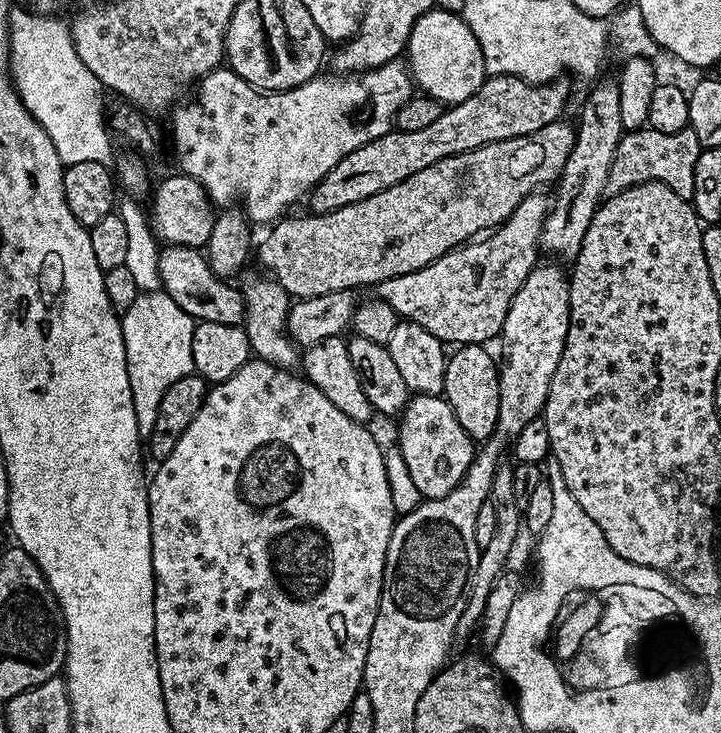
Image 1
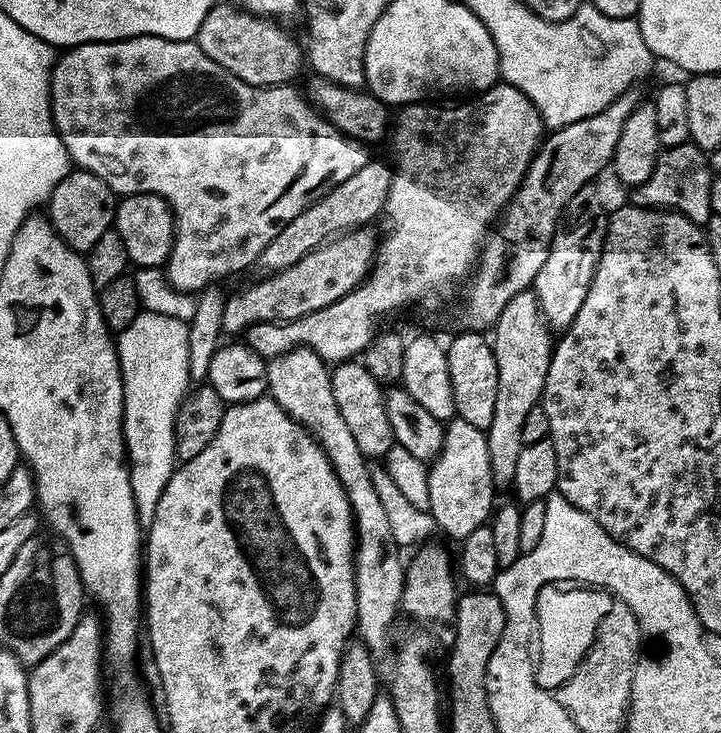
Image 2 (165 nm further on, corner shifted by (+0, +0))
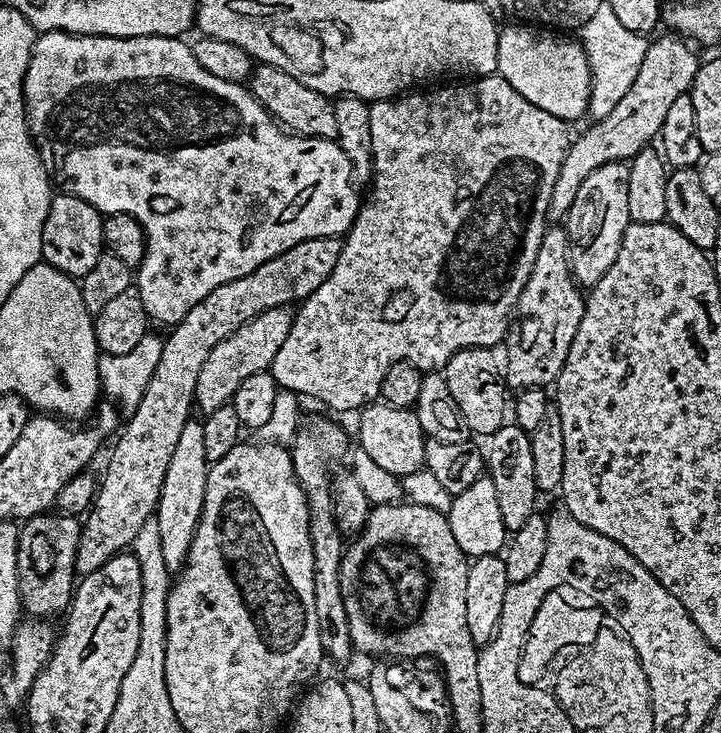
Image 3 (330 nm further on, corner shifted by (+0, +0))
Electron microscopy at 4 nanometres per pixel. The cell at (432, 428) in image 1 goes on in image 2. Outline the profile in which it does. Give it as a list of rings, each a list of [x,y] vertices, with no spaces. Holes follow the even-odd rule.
[[[453,418],[444,429],[442,450],[428,469],[430,504],[428,511],[436,519],[441,533],[462,542],[466,534],[485,527],[494,511],[494,485],[490,470],[490,450],[485,429]]]

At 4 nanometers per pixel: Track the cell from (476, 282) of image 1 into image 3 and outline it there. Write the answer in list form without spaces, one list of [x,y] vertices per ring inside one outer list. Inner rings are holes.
[[[676,34],[666,35],[649,43],[633,85],[626,90],[625,97],[614,109],[610,110],[610,114],[604,119],[593,121],[577,139],[575,137],[569,143],[548,207],[548,215],[553,221],[560,222],[567,217],[578,194],[578,186],[582,186],[582,182],[586,182],[586,178],[590,178],[598,166],[606,166],[615,160],[630,160],[638,151],[647,147],[659,135],[671,103],[692,87],[700,58],[697,58],[685,39]]]

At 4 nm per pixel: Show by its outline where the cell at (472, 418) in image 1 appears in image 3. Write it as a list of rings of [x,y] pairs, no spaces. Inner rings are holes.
[[[463,348],[458,350],[450,358],[450,362],[444,365],[442,375],[446,386],[450,386],[450,395],[454,398],[454,402],[458,402],[458,410],[462,414],[469,433],[476,435],[477,432],[481,438],[487,438],[494,435],[505,424],[506,380],[502,375],[501,365],[498,363],[497,353],[493,349]]]

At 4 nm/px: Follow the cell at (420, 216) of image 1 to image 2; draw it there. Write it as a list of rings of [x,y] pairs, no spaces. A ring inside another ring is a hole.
[[[368,226],[353,228],[352,231],[343,233],[321,244],[320,247],[310,250],[310,254],[298,258],[298,262],[294,262],[294,266],[290,266],[281,272],[265,275],[260,278],[264,280],[258,281],[257,284],[252,284],[249,288],[234,293],[233,296],[229,295],[224,301],[224,313],[222,314],[225,333],[243,333],[250,325],[261,324],[262,322],[297,320],[306,314],[322,310],[326,306],[338,302],[338,298],[350,294],[372,271],[378,247],[377,233],[372,233],[372,230]]]

